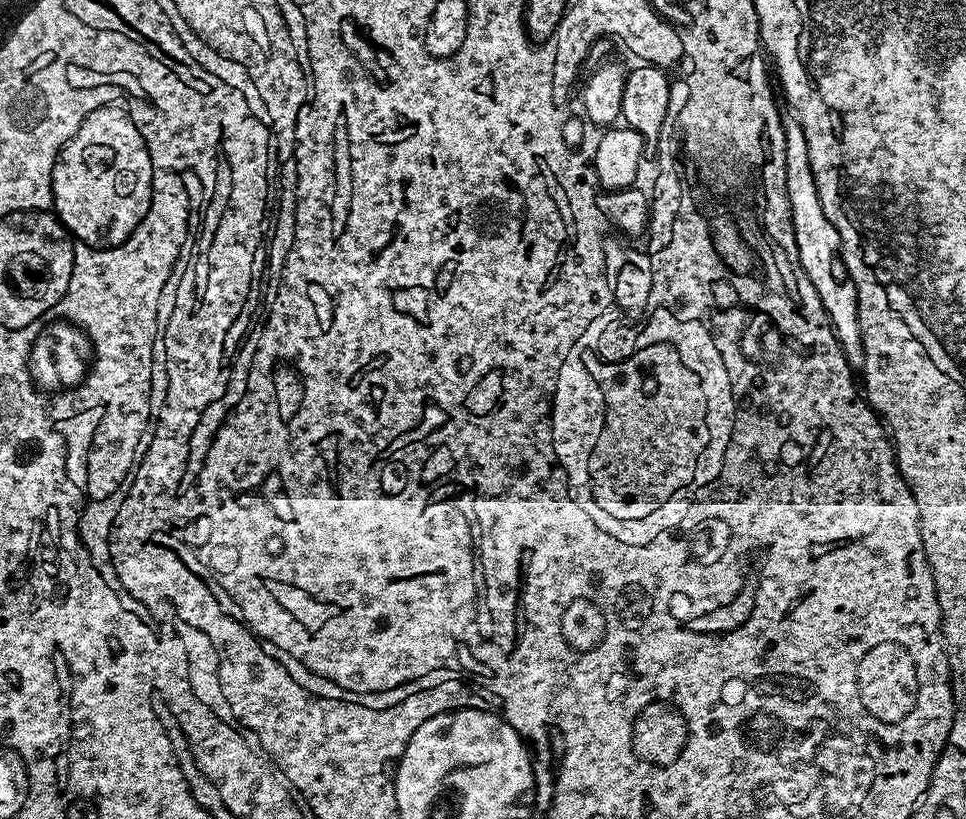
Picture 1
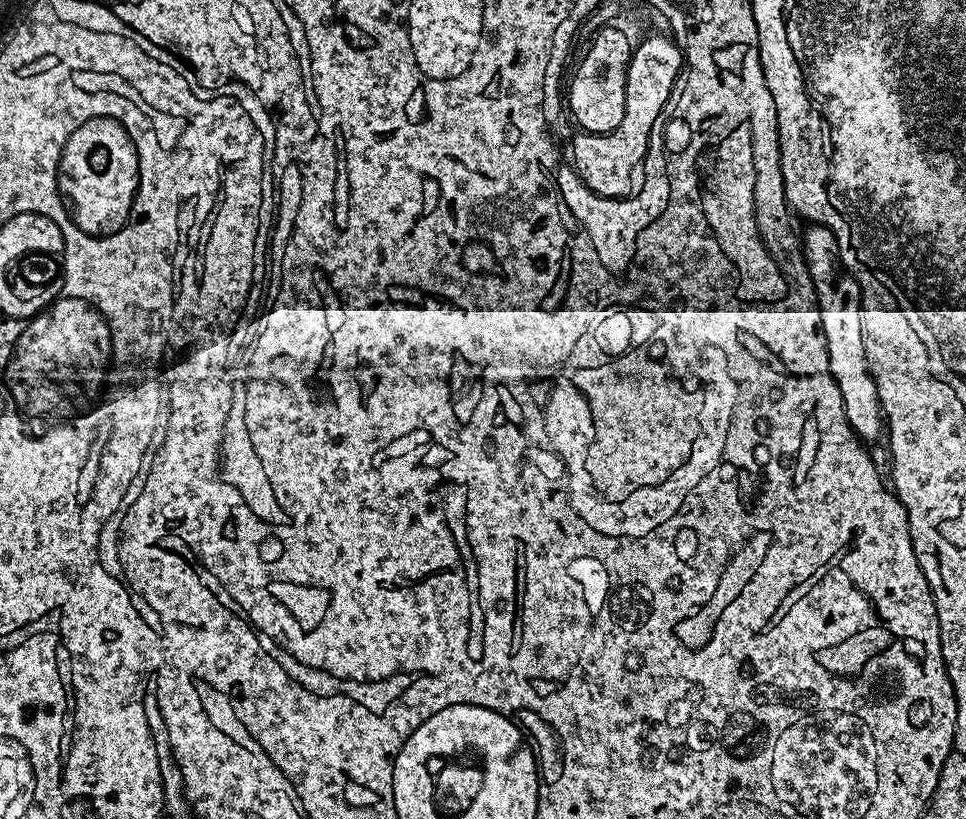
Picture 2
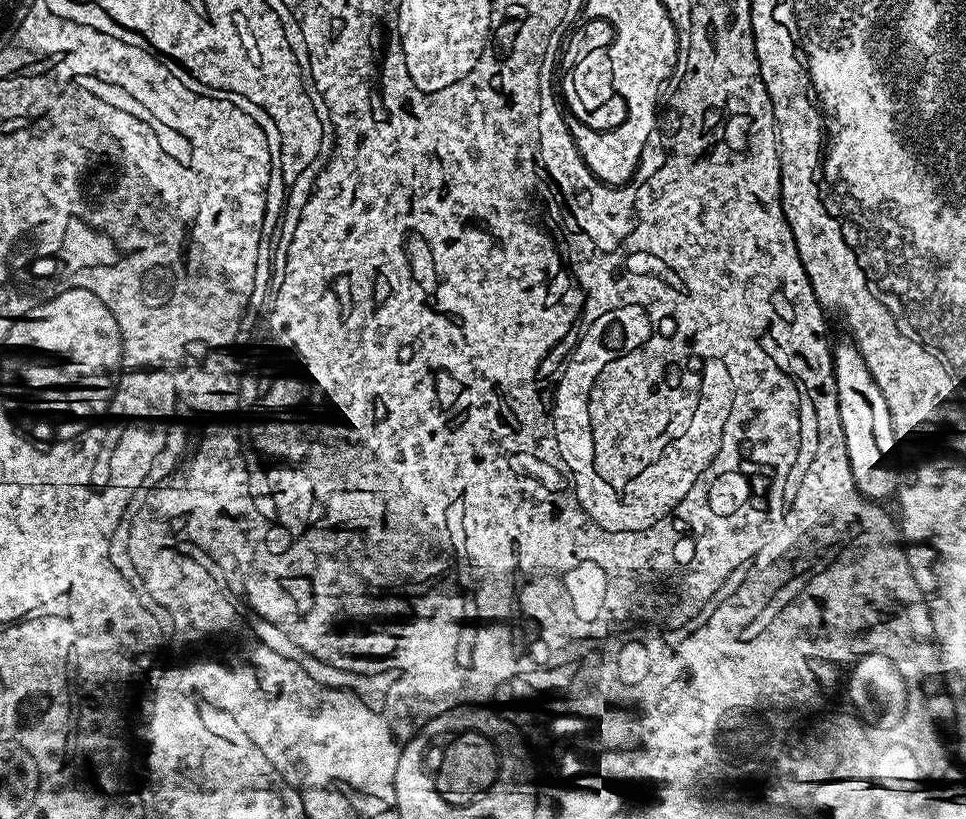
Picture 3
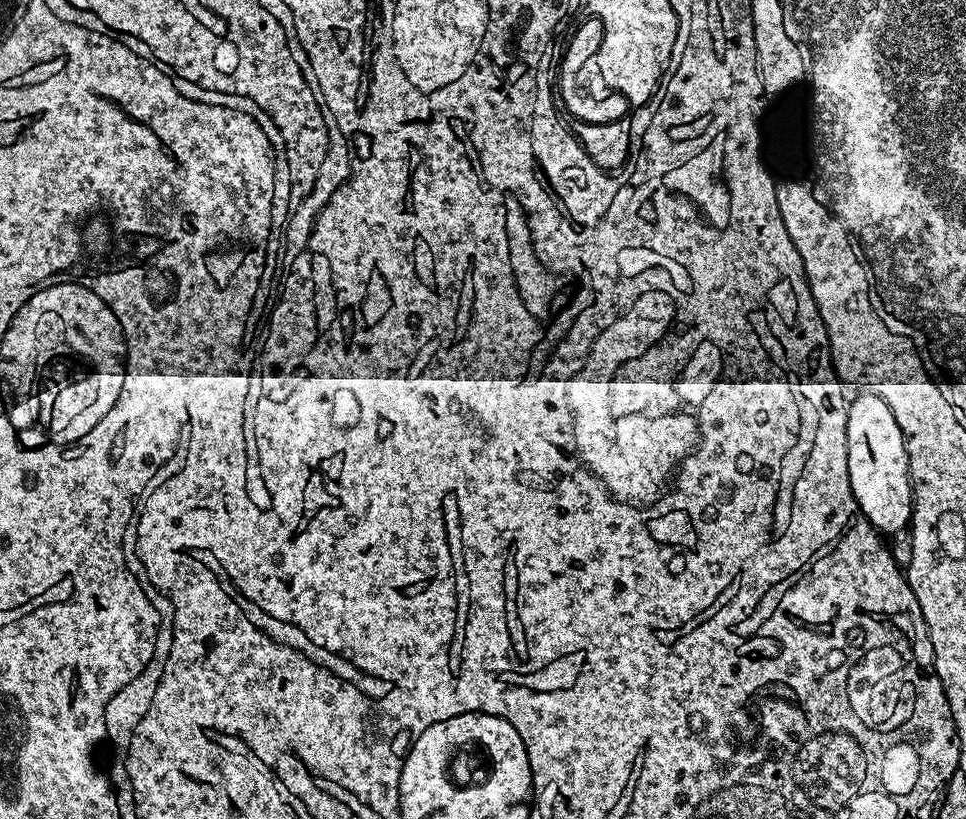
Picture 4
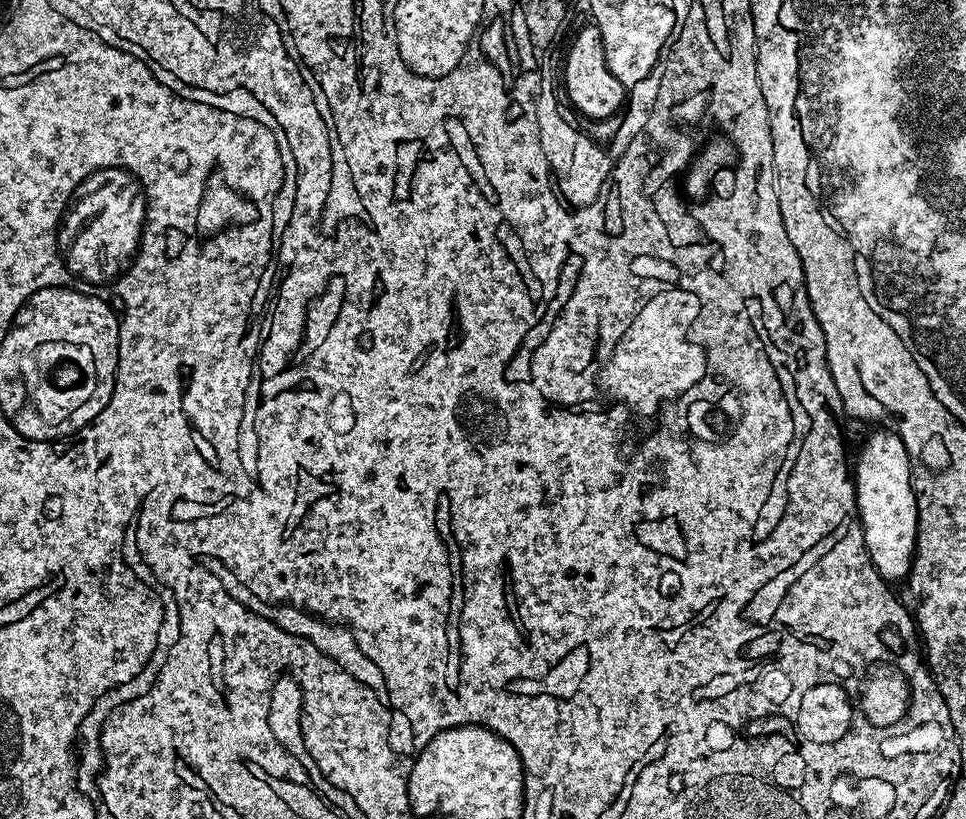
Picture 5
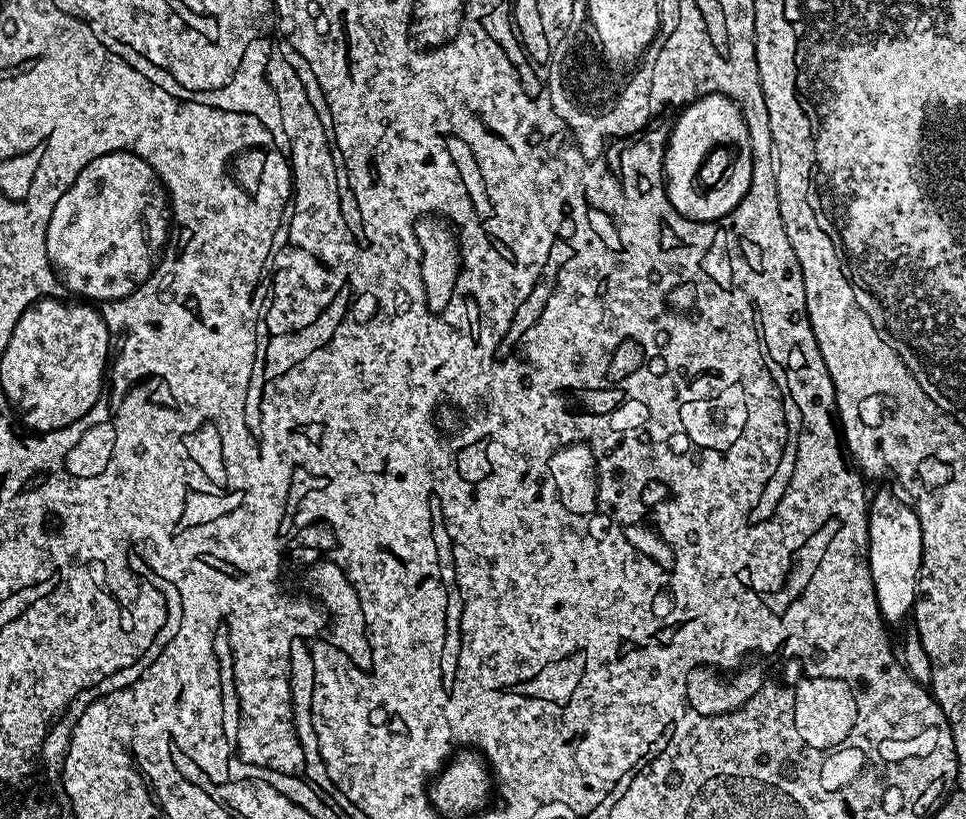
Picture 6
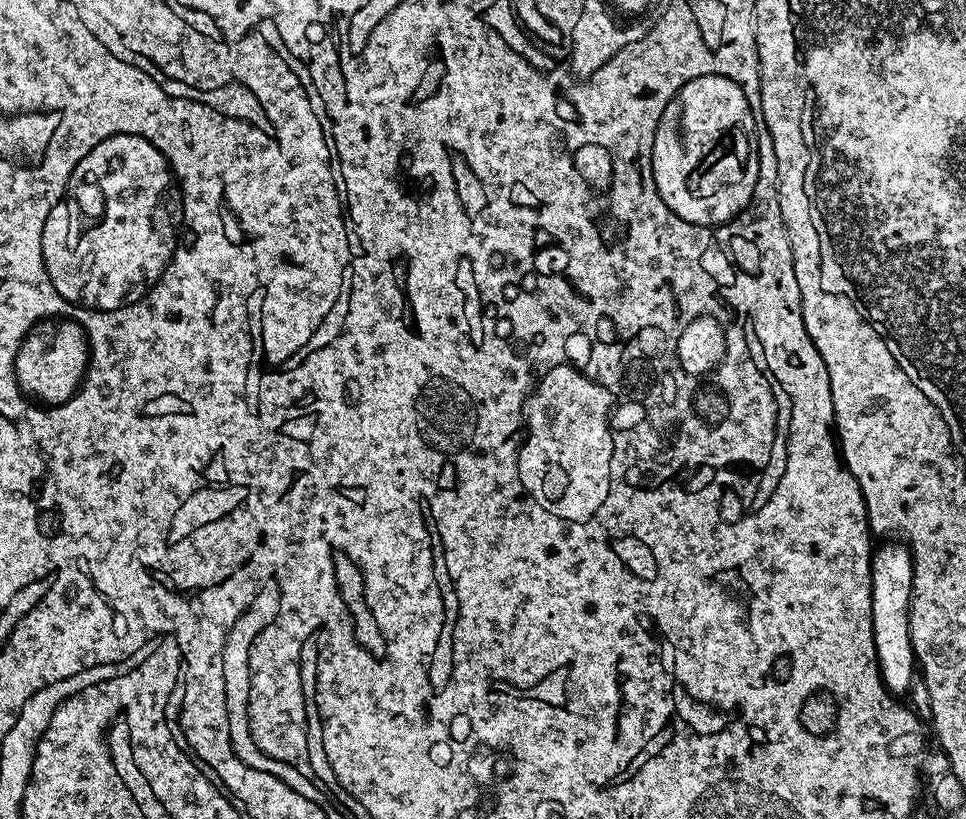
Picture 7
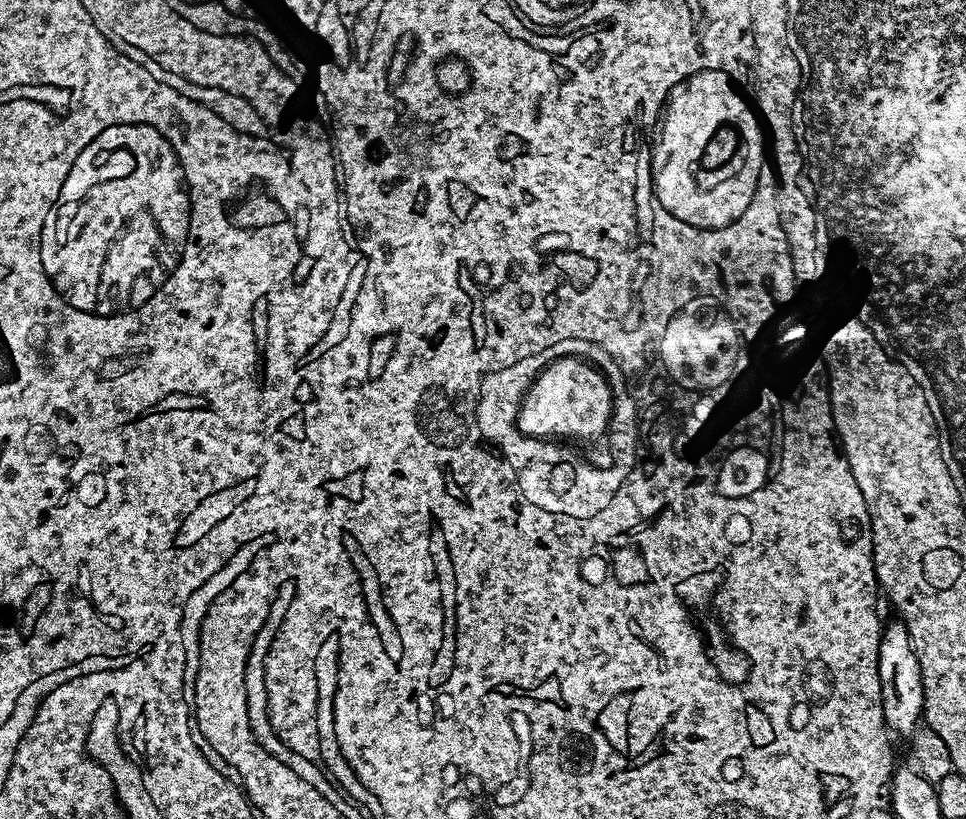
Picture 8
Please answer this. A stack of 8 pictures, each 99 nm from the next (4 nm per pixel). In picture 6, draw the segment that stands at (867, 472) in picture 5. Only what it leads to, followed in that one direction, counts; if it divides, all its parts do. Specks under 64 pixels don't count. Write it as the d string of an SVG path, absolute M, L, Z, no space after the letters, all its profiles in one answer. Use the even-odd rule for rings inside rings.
M892 492L873 495L868 513L868 565L878 598L878 610L888 626L902 623L907 616L909 619L915 609L922 562L922 526L918 514L911 503L897 496Z

